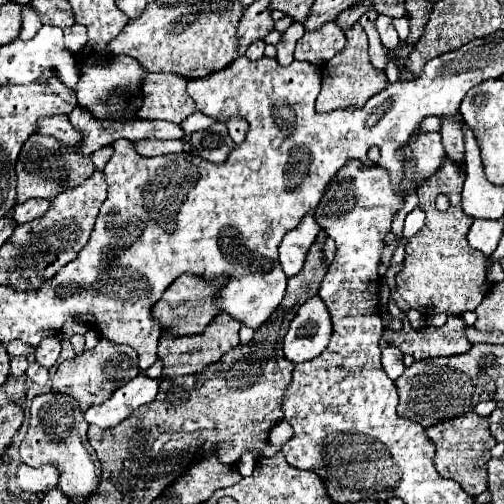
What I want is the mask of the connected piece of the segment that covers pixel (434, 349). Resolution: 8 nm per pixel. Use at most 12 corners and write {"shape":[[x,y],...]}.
{"shape":[[449,315],[443,327],[385,329],[383,337],[417,361],[467,353],[465,323]]}

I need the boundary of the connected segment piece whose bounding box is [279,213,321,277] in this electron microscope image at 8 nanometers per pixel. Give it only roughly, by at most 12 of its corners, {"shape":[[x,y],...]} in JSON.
{"shape":[[307,213],[279,245],[279,261],[289,277],[303,269],[321,227]]}

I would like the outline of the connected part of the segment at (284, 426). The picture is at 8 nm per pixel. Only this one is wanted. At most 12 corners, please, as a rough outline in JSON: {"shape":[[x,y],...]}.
{"shape":[[287,421],[273,427],[269,443],[283,445],[293,437]]}

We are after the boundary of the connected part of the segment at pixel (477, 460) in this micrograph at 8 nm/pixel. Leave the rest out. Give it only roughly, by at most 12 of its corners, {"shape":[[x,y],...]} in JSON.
{"shape":[[471,411],[429,427],[435,467],[471,497],[487,491],[497,443]]}

